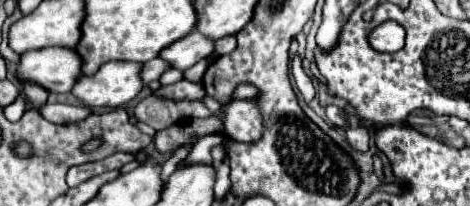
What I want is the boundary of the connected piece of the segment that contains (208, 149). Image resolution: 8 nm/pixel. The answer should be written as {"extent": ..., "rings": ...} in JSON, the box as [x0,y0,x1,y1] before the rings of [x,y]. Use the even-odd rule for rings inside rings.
{"extent":[184,135,222,165],"rings":[[[208,135],[202,137],[190,151],[190,155],[184,161],[208,161],[212,165],[212,147],[222,141],[222,135]]]}

